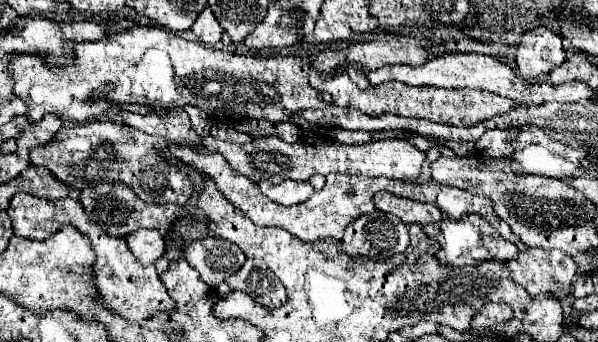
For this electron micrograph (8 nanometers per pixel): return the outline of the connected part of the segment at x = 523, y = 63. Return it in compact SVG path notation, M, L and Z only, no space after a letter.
M537 27L537 29L525 31L521 35L521 43L517 45L515 61L517 61L517 67L519 67L521 75L525 79L533 79L533 77L539 77L539 75L547 75L551 69L559 67L561 61L565 61L565 57L567 57L567 51L561 43L561 37L547 27Z

